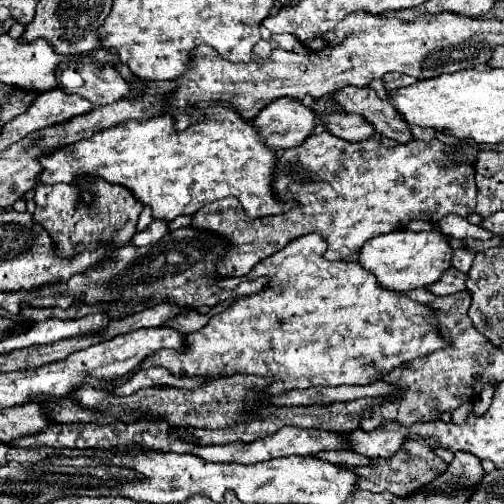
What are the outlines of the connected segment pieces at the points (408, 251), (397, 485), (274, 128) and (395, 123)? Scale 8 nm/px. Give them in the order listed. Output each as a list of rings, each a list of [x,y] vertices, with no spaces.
[[[396,230],[384,236],[376,236],[376,240],[368,240],[360,250],[360,264],[376,274],[378,284],[396,292],[410,292],[416,288],[426,288],[440,280],[440,276],[450,268],[452,248],[450,238],[440,230],[430,232],[410,232]]]
[[[434,438],[410,440],[390,458],[374,458],[368,466],[352,468],[360,476],[356,486],[370,492],[392,492],[396,496],[408,496],[412,490],[424,486],[430,480],[430,476],[446,470],[446,462],[436,456],[436,448],[440,448],[440,444],[436,444]]]
[[[288,96],[274,100],[254,118],[270,148],[296,148],[316,128],[316,112]]]
[[[344,86],[336,90],[336,98],[332,98],[332,102],[338,104],[348,114],[360,114],[362,118],[366,118],[368,122],[374,124],[376,132],[386,138],[392,138],[398,142],[412,140],[410,128],[396,112],[396,108],[392,108],[392,104],[386,100],[382,102],[376,90],[370,86],[364,86],[364,88]]]

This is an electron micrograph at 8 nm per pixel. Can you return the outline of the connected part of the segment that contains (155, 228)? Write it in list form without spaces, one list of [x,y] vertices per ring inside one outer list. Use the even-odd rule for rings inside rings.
[[[152,220],[146,230],[134,234],[132,242],[134,242],[136,246],[146,246],[146,244],[150,244],[150,242],[160,240],[160,238],[162,238],[164,234],[168,234],[168,232],[170,232],[170,230],[168,230],[168,222],[166,222],[166,220]]]

